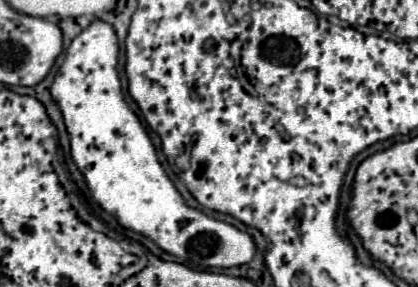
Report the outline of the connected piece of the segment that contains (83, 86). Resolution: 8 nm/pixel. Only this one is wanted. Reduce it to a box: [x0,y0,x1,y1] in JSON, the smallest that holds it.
[51,20,255,268]

